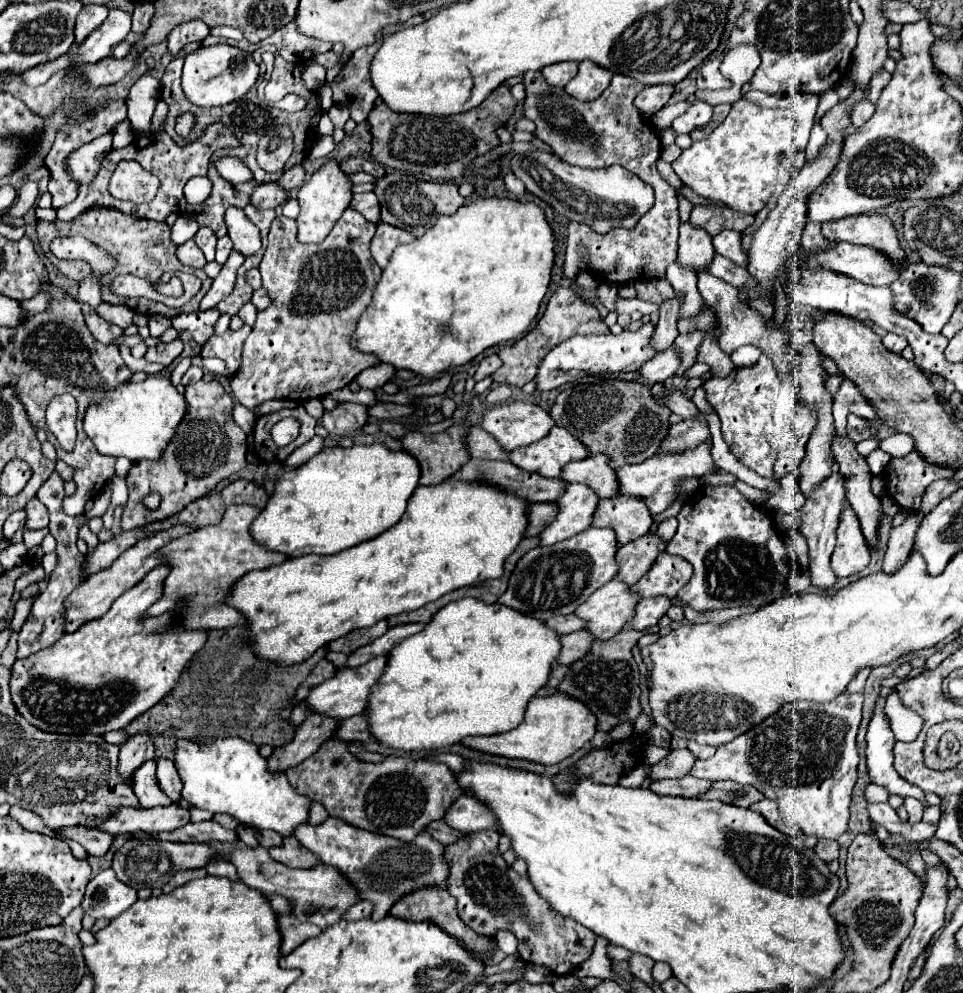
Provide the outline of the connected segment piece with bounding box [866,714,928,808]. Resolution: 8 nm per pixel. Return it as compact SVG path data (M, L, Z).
M874 714L866 734L866 760L868 760L868 774L874 784L884 786L890 794L898 794L902 798L916 798L924 808L928 805L924 792L914 784L908 784L892 766L892 748L894 748L894 734L886 722L884 714Z

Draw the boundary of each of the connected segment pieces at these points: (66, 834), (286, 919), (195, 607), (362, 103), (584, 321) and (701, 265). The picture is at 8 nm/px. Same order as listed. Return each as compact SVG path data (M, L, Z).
M74 826L74 828L60 828L60 830L54 830L56 838L62 838L62 840L74 840L78 844L84 846L84 850L88 854L94 854L94 856L102 856L108 852L110 844L112 844L112 834L104 834L100 830L94 830L94 828L84 828L84 826Z
M280 914L278 920L280 920L280 932L282 932L282 956L288 956L302 942L322 932L320 928L316 928L316 924L300 924L294 916Z
M248 504L230 506L224 514L224 520L218 526L204 526L194 530L192 534L180 536L164 546L166 564L172 566L166 582L164 582L164 598L160 598L150 610L150 616L164 614L174 608L176 600L188 596L188 604L182 610L182 624L190 630L214 630L214 628L230 628L230 626L244 626L246 618L240 610L226 604L232 594L232 586L248 572L258 568L268 568L272 564L280 564L288 560L286 554L274 552L258 544L252 534L250 526L254 518L260 514L260 508Z
M416 15L407 22L384 28L376 35L376 44L356 50L352 54L352 58L344 64L344 68L342 68L344 80L340 84L332 82L332 88L334 88L334 102L350 108L352 120L364 122L368 118L370 110L374 108L376 98L378 98L378 92L370 80L370 64L372 64L372 58L382 43L381 34L398 32L425 20L423 15Z
M560 288L548 300L548 306L546 306L542 318L538 320L538 324L524 338L520 338L518 342L500 348L498 356L502 358L504 366L500 370L496 370L492 374L492 378L494 378L494 382L510 384L510 386L520 386L522 388L524 384L528 384L536 376L540 362L544 360L544 356L556 344L562 344L564 340L568 340L572 336L578 336L578 334L608 334L608 332L610 330L602 322L602 318L600 318L600 314L598 314L594 304L582 300L580 294L570 290L570 288Z
M690 220L682 222L678 238L678 262L700 272L708 266L708 260L712 260L712 256L712 236L704 228L696 228Z

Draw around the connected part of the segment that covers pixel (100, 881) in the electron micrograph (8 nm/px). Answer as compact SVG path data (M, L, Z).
M108 868L96 874L86 888L82 910L92 918L116 918L138 900L136 890L122 884L116 874Z

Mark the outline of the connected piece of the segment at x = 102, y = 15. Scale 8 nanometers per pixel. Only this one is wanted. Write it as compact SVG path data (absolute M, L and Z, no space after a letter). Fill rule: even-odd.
M96 4L84 6L76 20L76 42L82 42L92 30L96 30L106 20L106 16L108 16L106 6L96 6Z

